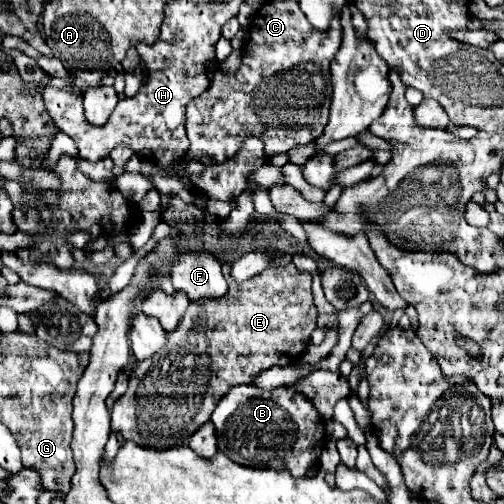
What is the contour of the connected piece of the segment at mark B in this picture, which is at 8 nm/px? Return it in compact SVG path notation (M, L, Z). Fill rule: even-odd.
M256 384L234 386L222 400L218 400L212 412L212 424L216 428L218 450L226 452L230 460L250 468L274 468L290 470L296 478L306 476L308 468L318 464L320 452L326 442L324 420L314 404L294 388L282 388L264 392Z

